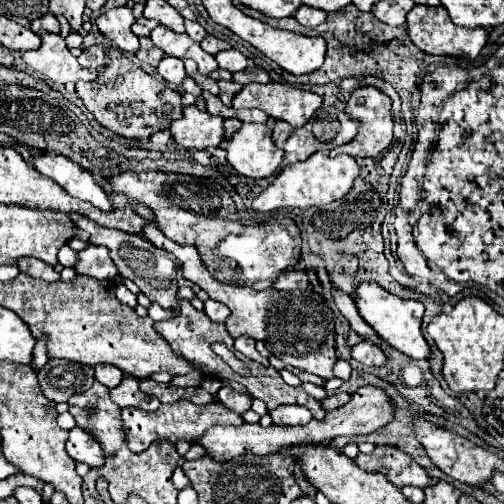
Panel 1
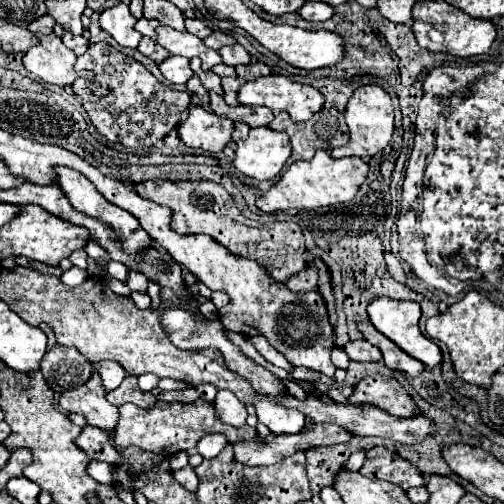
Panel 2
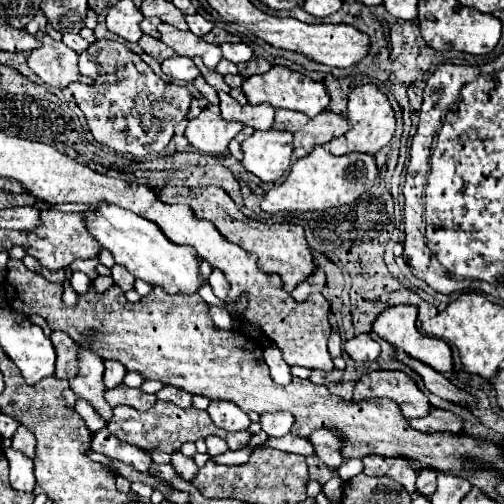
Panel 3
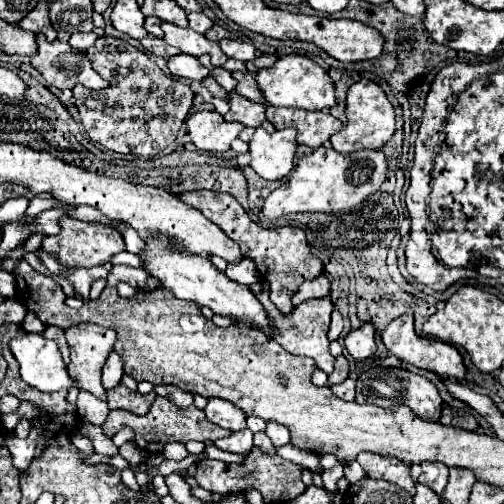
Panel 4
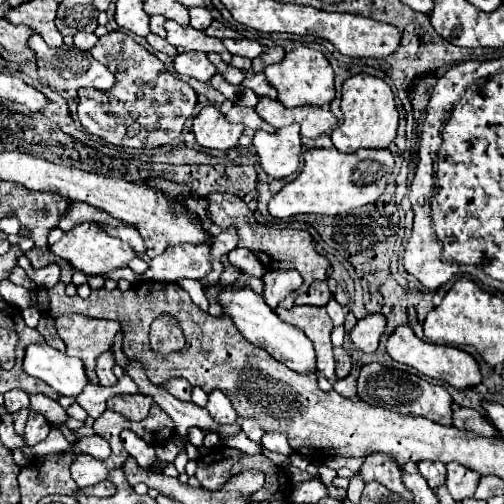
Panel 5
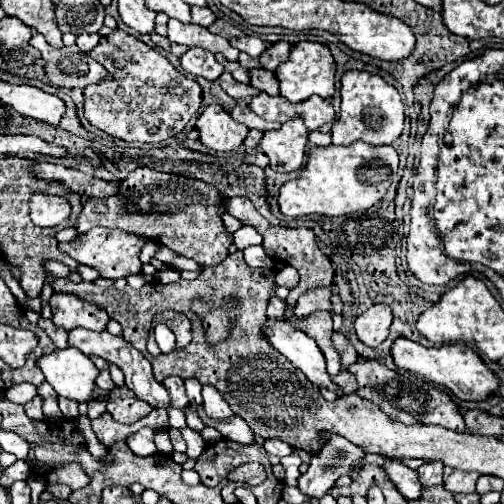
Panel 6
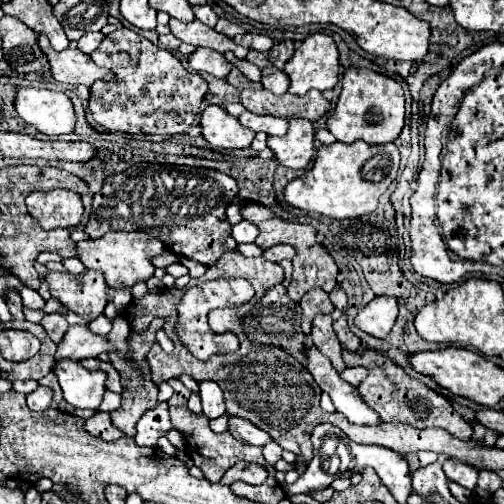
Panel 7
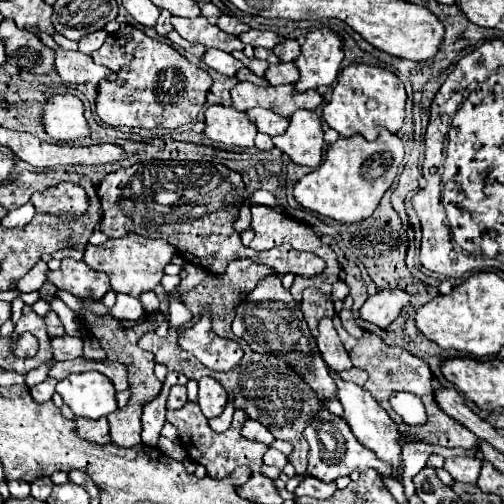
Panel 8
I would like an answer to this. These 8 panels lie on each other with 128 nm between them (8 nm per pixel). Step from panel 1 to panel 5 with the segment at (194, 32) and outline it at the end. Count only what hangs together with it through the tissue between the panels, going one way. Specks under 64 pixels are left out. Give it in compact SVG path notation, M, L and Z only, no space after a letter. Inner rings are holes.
M192 8L190 10L190 26L198 30L206 30L212 22L212 16L206 8Z

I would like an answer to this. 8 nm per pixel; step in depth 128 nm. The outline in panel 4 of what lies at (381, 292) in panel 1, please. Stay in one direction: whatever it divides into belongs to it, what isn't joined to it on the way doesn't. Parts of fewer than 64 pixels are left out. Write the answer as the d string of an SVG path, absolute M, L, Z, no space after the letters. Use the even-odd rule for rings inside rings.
M404 314L396 320L392 320L384 332L382 332L382 342L384 346L394 354L398 356L400 360L404 362L410 362L422 370L430 370L430 372L436 372L438 376L442 378L448 378L448 380L464 380L468 370L464 366L464 360L460 356L460 352L446 344L446 342L440 342L440 340L434 340L434 338L422 338L414 332L414 320L412 320L412 314Z

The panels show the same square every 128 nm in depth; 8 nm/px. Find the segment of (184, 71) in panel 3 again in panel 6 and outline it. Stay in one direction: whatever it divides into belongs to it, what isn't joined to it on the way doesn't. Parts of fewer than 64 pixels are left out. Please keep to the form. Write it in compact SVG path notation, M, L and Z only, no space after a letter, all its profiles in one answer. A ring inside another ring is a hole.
M190 48L182 58L182 68L192 76L202 76L208 80L218 80L224 72L224 66L214 58L212 52L202 48Z

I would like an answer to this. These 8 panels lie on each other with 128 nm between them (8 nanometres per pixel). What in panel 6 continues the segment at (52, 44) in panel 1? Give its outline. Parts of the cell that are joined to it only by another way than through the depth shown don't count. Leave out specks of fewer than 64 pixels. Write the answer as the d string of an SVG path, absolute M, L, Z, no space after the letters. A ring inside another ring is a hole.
M42 34L32 36L32 46L42 52L46 62L46 76L52 86L60 88L86 88L88 84L98 84L100 80L111 79L109 73L96 60L92 60L78 46L56 50Z

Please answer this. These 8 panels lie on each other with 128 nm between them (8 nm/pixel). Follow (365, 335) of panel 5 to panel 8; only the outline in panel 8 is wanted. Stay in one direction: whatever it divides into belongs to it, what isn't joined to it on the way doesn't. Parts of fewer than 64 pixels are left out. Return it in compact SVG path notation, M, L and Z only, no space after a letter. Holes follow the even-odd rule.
M400 288L380 290L364 302L364 306L360 308L360 318L380 328L388 328L388 324L402 312L402 308L408 302L410 302L410 294L406 290Z

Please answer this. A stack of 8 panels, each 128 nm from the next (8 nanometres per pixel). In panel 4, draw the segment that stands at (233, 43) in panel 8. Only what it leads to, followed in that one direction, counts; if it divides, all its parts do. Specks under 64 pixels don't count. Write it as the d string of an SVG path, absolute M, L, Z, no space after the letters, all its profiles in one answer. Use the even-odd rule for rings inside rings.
M164 22L162 30L164 30L164 42L180 48L184 54L192 54L192 56L210 54L214 66L222 66L228 60L228 56L224 56L224 52L220 50L218 42L208 40L204 34L198 34L192 28L180 28L170 22Z

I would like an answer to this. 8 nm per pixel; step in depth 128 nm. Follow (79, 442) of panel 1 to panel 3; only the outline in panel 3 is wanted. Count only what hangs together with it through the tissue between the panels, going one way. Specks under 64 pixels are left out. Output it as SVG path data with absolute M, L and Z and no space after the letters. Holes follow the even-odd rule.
M106 428L100 430L100 432L96 432L92 436L92 450L100 452L104 456L116 458L116 460L120 460L124 464L130 464L130 466L134 466L140 472L146 472L148 466L150 466L150 462L152 462L152 458L150 458L148 452L144 452L144 450L140 450L140 448L128 444L128 442L118 440L116 436L108 434Z

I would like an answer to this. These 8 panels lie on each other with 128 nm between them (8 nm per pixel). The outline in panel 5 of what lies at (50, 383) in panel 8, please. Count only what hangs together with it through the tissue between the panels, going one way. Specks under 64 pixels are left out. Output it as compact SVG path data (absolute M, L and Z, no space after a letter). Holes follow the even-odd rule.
M30 410L30 416L28 416L28 422L26 422L26 432L24 432L26 444L28 444L28 446L38 444L40 440L44 440L44 438L48 436L50 428L52 428L50 422L48 422L42 414Z

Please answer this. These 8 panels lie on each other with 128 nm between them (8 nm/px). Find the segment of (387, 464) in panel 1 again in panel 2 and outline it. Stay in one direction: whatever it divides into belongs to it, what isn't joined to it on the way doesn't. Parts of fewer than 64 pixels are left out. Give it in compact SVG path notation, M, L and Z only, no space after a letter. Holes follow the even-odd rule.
M374 446L366 452L366 462L360 468L360 474L378 480L388 480L392 484L398 484L402 490L424 484L422 474L414 464L400 458L396 452L386 450L384 446Z

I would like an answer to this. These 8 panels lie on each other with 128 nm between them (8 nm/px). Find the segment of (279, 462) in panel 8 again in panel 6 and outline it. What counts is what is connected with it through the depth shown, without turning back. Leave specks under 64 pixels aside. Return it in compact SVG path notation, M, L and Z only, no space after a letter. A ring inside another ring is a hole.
M266 440L266 442L264 442L264 448L266 448L268 454L274 454L274 456L278 456L278 458L290 454L290 446L284 444L284 442L280 442L280 440Z

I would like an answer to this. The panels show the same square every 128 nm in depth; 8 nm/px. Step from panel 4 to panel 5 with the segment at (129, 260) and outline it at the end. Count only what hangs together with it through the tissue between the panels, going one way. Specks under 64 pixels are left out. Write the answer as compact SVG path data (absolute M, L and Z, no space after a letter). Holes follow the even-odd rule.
M212 242L202 244L176 244L168 246L164 254L156 256L146 264L140 258L130 260L130 268L136 274L144 274L150 280L170 280L176 282L178 278L202 278L208 272L212 272L212 260L210 260L210 246Z

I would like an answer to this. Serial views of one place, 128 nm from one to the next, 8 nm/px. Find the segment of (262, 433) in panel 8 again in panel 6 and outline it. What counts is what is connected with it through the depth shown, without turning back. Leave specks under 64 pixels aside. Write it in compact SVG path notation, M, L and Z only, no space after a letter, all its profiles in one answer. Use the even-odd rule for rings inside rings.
M192 406L198 410L200 418L204 420L206 426L214 426L216 430L220 430L220 434L228 440L234 440L234 442L242 442L242 444L252 444L254 442L254 432L252 428L240 418L240 416L230 416L230 418L224 418L224 420L212 420L208 416L204 416L204 410L202 406Z

